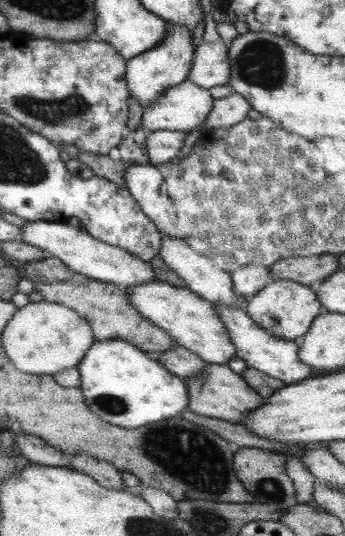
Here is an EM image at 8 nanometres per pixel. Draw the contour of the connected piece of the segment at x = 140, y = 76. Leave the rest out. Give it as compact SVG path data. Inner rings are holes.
M168 23L166 35L161 43L140 55L125 60L125 81L128 83L129 95L132 95L140 107L148 107L156 97L161 96L168 88L181 84L188 79L192 71L192 45L190 30L184 25Z

